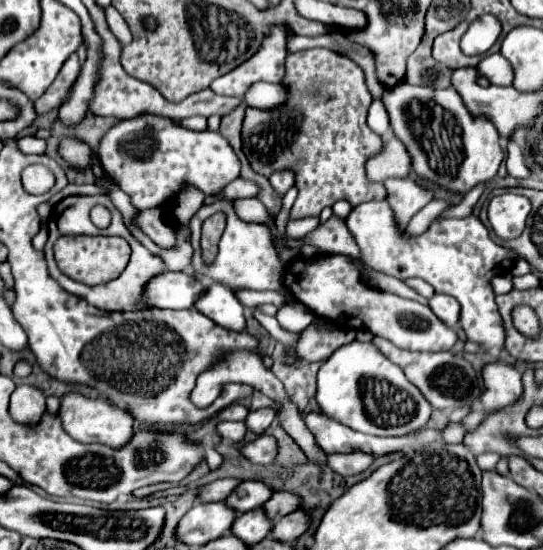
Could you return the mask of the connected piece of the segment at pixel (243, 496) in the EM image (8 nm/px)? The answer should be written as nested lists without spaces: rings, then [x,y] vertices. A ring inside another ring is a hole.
[[[243,481],[233,493],[229,493],[225,503],[231,509],[237,509],[237,513],[247,513],[251,509],[261,507],[271,497],[271,493],[273,491],[259,481]]]

